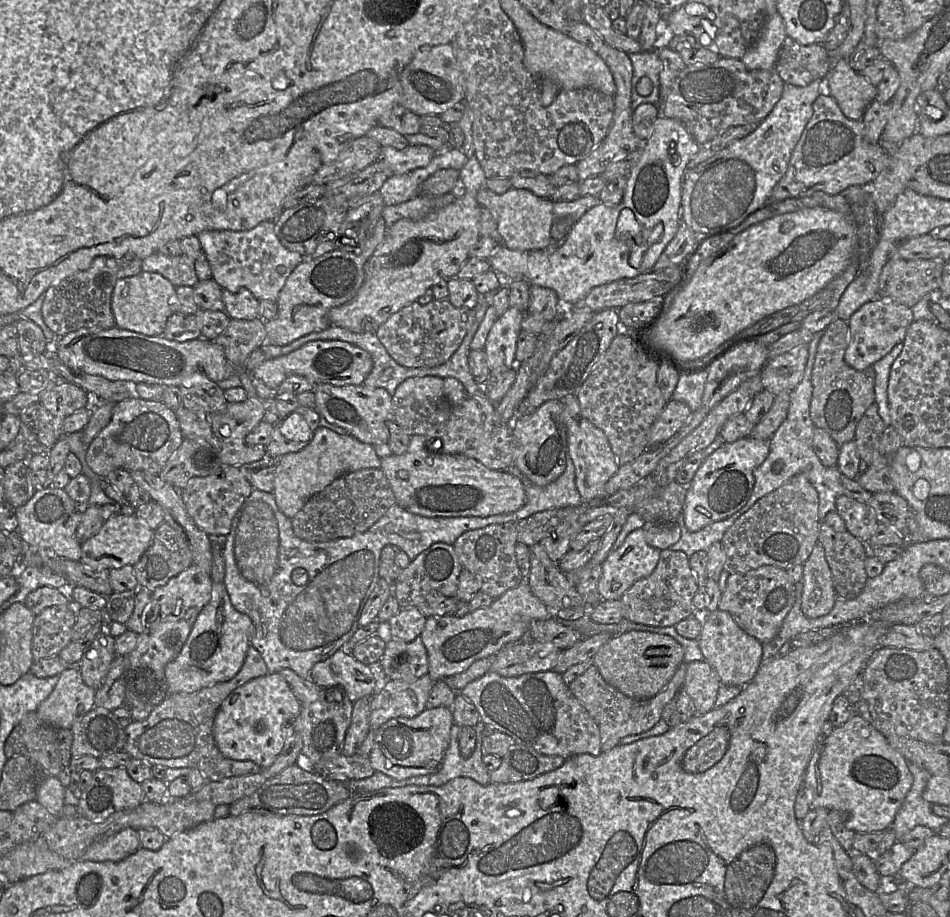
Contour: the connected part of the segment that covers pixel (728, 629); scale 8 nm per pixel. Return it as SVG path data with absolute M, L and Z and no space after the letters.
M721 610L702 614L698 643L706 661L717 673L721 685L744 687L757 673L762 662L762 643L744 632L731 615Z

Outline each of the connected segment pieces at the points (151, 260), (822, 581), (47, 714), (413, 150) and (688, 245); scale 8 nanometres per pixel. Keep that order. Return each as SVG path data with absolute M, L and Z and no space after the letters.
M156 252L142 259L141 269L147 272L158 272L175 287L194 287L199 281L194 264L195 259L184 254L166 256L160 252Z
M816 544L803 564L800 604L807 618L825 616L833 609L837 595L824 548Z
M71 665L59 674L58 682L51 694L42 701L36 711L38 718L57 728L71 729L72 725L95 707L96 689L87 685L79 667Z
M408 145L402 149L382 147L379 159L386 162L394 175L401 175L426 167L436 154L432 147L426 145Z
M681 222L674 238L666 246L652 271L660 271L670 266L680 265L683 259L695 249L701 238L685 223Z

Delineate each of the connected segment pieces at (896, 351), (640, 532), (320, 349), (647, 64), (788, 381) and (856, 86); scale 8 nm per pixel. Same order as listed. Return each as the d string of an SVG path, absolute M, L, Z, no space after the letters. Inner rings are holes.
M903 342L897 344L886 356L872 367L875 371L875 403L885 426L891 425L890 406L888 400L888 383L893 362L901 354Z
M645 528L632 531L623 544L612 550L601 566L598 592L602 600L620 600L621 596L637 581L648 577L656 568L661 550L651 547L645 540Z
M317 340L308 342L287 355L265 359L251 372L251 375L253 378L261 380L276 395L278 387L291 375L305 377L315 385L362 385L372 369L372 357L365 350L345 341Z
M651 50L628 54L633 67L633 75L631 79L632 112L640 104L650 103L658 105L660 102L659 75L662 69L662 63L658 57L657 51L658 50ZM642 77L648 77L652 83L652 91L648 96L641 96L636 91L636 85Z
M808 344L768 359L760 371L763 389L779 395L791 392L802 380L808 359Z
M847 59L833 61L826 76L825 90L851 120L862 119L866 108L878 94L877 86L852 69Z

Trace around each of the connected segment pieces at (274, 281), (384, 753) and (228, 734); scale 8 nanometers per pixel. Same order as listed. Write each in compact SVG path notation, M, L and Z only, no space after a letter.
M263 221L257 226L243 231L205 230L196 235L201 244L212 271L212 279L222 288L237 293L241 288L252 292L258 300L276 302L288 276L303 260L304 257L287 249L275 234L275 221Z
M446 707L425 709L413 718L395 718L387 721L375 732L369 755L373 769L396 780L437 772L449 746L453 725L451 710Z
M268 673L233 690L222 702L214 720L214 740L220 752L234 760L250 760L265 769L273 764L287 739L295 732L294 722L302 705L282 675Z

